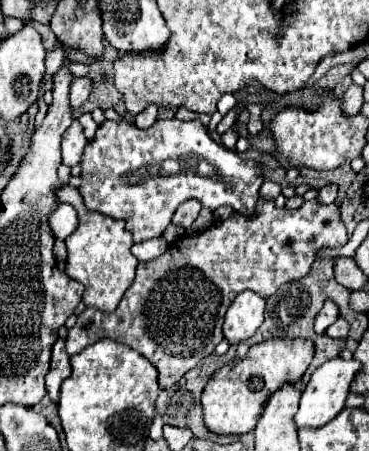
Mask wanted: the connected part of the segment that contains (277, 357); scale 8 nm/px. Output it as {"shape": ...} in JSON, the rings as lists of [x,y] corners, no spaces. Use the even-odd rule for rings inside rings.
{"shape":[[[272,338],[260,342],[248,350],[248,354],[240,360],[232,360],[206,384],[206,392],[202,394],[202,408],[206,428],[216,434],[246,434],[256,428],[256,422],[262,414],[268,398],[280,390],[284,384],[300,382],[302,374],[310,366],[314,356],[314,342],[304,338],[282,340]]]}

